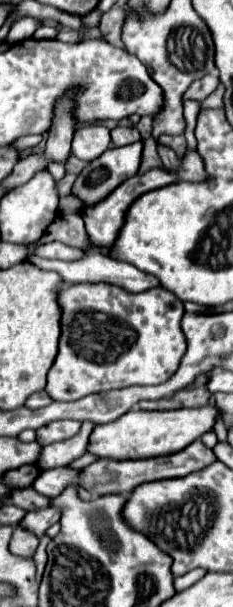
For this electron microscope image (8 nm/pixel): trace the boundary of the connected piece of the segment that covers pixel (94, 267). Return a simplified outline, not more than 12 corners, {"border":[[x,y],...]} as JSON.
{"border":[[102,254],[76,262],[28,262],[58,272],[66,284],[90,282],[146,292],[158,278]]}

